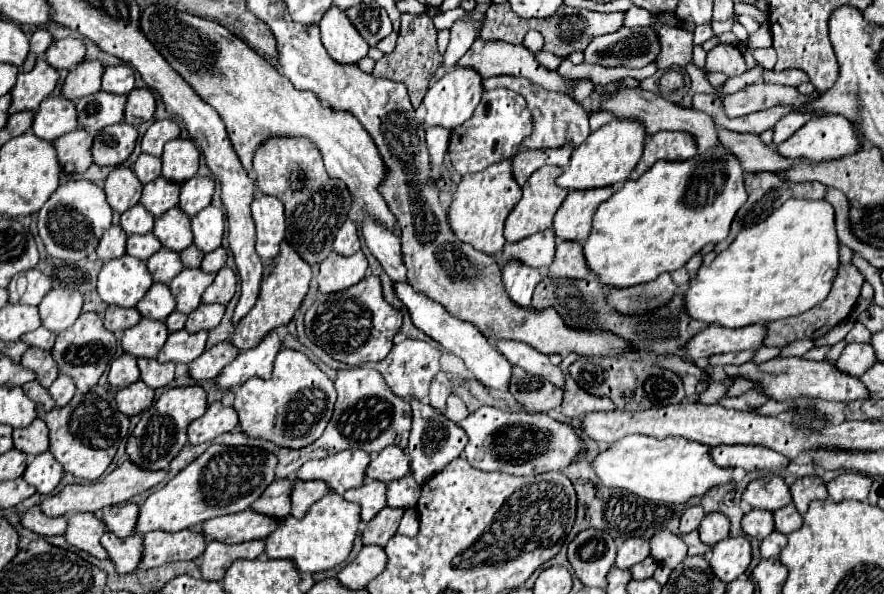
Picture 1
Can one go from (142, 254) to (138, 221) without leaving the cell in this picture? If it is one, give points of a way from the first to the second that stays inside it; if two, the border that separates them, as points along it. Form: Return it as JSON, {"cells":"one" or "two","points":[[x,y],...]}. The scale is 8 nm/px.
{"cells":"two","points":[[128,236],[132,236],[133,234],[145,235],[148,233],[152,233]]}

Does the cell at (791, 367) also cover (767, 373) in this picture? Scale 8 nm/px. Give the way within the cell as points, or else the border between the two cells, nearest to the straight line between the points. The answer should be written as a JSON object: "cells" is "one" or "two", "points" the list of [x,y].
{"cells":"one","points":[[777,369]]}

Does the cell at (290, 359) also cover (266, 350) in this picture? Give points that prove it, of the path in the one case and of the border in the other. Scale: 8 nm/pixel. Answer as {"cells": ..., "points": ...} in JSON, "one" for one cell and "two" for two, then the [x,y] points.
{"cells":"two","points":[[242,385],[248,382],[249,378],[270,378],[275,358],[283,347]]}

